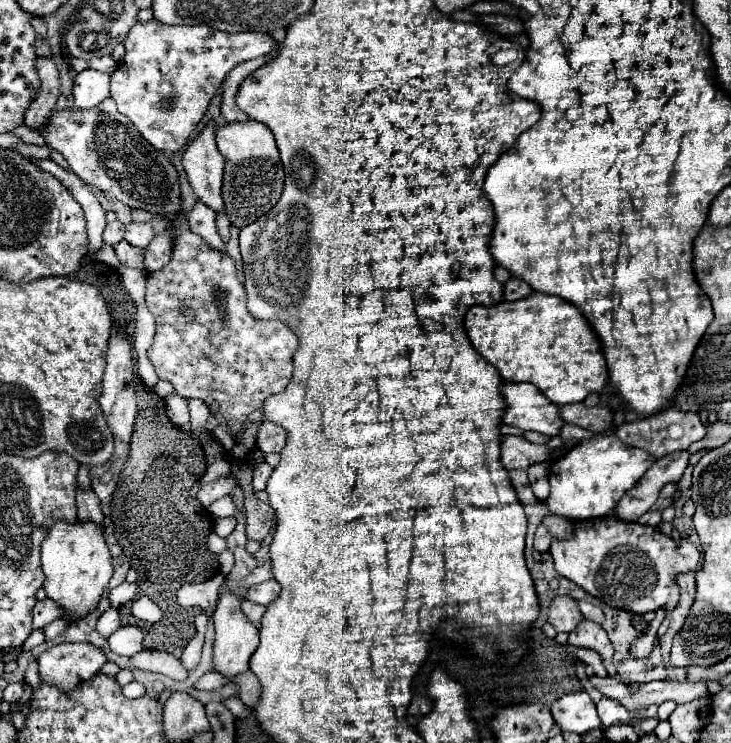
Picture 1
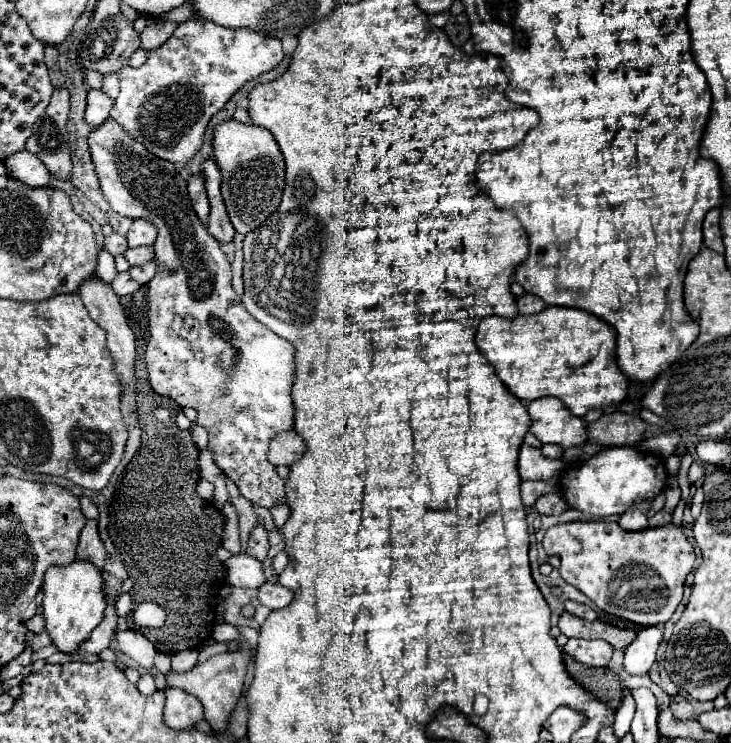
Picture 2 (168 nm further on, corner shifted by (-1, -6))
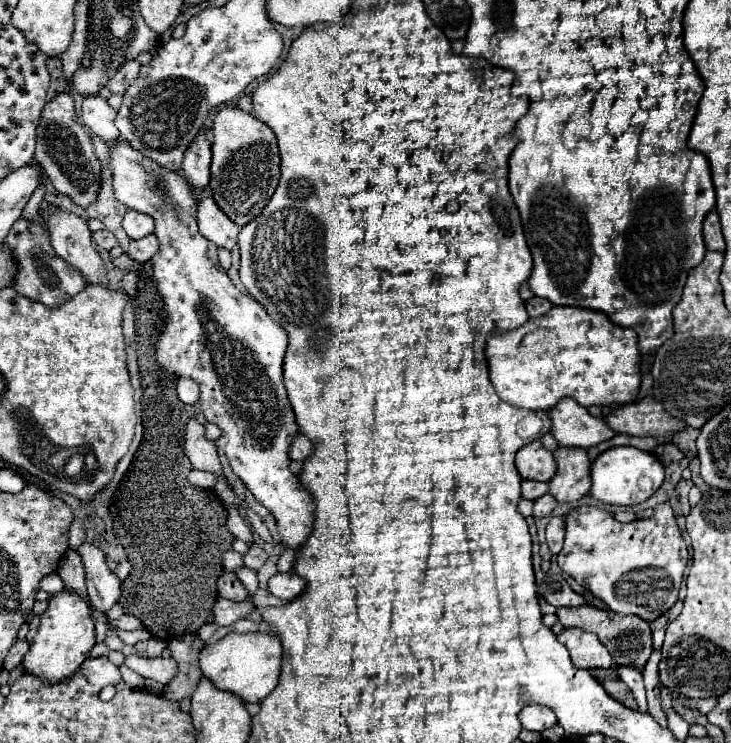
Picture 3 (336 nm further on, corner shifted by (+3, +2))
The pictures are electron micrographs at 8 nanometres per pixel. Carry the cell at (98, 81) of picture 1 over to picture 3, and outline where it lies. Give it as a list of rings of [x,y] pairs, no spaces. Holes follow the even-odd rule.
[[[90,94],[84,98],[82,122],[90,126],[90,130],[98,134],[102,140],[106,140],[108,144],[120,136],[118,130],[114,128],[114,116],[116,116],[116,110],[100,94]]]

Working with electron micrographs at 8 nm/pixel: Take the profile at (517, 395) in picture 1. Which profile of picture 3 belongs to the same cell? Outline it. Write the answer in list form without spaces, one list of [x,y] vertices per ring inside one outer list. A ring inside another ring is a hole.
[[[574,398],[560,400],[554,408],[548,410],[548,416],[552,420],[550,432],[560,446],[590,448],[614,436],[602,418],[590,416],[588,410]]]

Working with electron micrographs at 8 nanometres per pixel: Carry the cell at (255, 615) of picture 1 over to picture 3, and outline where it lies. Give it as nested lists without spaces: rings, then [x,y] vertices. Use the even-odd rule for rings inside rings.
[[[224,572],[218,578],[218,596],[234,600],[234,602],[244,602],[248,600],[248,590],[242,586],[242,582],[236,578],[234,572]]]

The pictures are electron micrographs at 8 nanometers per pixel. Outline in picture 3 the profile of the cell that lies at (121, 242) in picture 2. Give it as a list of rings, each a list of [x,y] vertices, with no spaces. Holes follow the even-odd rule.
[[[108,230],[94,232],[94,234],[92,234],[92,238],[94,238],[94,240],[96,240],[96,244],[98,244],[100,248],[104,248],[104,250],[112,250],[114,246],[118,246],[116,236],[114,236],[112,232],[108,232]]]

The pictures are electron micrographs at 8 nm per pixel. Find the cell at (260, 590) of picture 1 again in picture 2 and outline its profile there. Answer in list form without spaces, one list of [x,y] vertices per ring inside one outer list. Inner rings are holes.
[[[266,582],[266,584],[258,590],[258,600],[260,600],[264,606],[272,608],[272,610],[278,610],[278,608],[288,606],[288,604],[292,602],[292,598],[294,598],[294,594],[292,594],[288,588],[280,586],[280,584],[268,584],[268,582]]]

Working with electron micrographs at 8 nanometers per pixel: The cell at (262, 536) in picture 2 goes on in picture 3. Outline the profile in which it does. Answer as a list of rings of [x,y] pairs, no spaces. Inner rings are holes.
[[[252,542],[250,548],[248,548],[248,552],[244,554],[244,564],[246,564],[248,568],[252,568],[252,570],[258,570],[258,568],[266,562],[266,558],[268,558],[268,554],[264,552],[262,544]]]

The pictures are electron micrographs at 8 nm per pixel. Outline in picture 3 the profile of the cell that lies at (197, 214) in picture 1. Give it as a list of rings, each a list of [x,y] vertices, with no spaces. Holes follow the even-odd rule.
[[[204,134],[196,136],[196,140],[186,150],[186,156],[182,162],[182,172],[188,178],[192,188],[204,190],[208,186],[208,182],[210,182],[210,172],[208,172],[210,158],[212,158],[210,142],[206,140]]]

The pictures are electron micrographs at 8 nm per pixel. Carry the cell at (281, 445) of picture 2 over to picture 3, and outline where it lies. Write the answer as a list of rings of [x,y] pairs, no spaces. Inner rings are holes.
[[[298,434],[296,438],[294,438],[294,442],[290,444],[290,460],[304,460],[304,458],[308,458],[310,456],[310,452],[312,452],[312,444],[310,444],[310,440],[304,436],[304,434]]]

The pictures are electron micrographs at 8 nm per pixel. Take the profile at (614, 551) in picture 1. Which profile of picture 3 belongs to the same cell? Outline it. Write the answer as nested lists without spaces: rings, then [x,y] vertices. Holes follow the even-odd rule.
[[[668,502],[658,504],[654,508],[652,518],[634,520],[628,524],[614,520],[610,512],[604,512],[600,508],[580,506],[564,514],[564,526],[566,526],[566,538],[562,552],[556,556],[558,566],[562,568],[562,572],[572,576],[586,590],[590,590],[596,598],[600,598],[610,610],[614,610],[616,614],[634,614],[640,616],[642,620],[652,622],[676,604],[682,574],[688,564],[688,548],[676,524],[672,506]]]

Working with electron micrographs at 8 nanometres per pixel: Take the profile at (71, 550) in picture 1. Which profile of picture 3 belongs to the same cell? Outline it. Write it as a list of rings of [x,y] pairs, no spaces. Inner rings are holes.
[[[64,588],[48,598],[48,608],[40,616],[38,634],[34,636],[34,642],[30,644],[30,650],[24,656],[22,664],[24,664],[26,672],[40,674],[46,682],[64,680],[82,664],[82,660],[88,656],[88,652],[94,644],[96,644],[94,620],[92,620],[88,602],[82,596],[74,594],[72,590]]]

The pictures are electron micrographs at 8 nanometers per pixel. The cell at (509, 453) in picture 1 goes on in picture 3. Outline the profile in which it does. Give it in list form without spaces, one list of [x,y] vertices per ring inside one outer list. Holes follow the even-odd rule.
[[[534,440],[522,446],[516,454],[516,468],[522,478],[550,482],[556,472],[556,460],[552,452],[548,452],[540,440]]]

